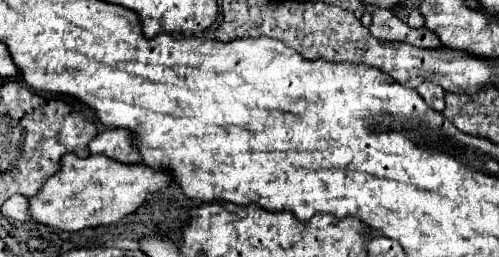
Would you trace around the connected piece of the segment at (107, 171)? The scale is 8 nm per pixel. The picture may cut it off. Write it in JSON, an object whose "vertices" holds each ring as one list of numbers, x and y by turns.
{"vertices":[[67,153,59,161,59,171,45,179,37,195,29,197,29,215,41,225,71,233,111,225,133,213,145,201,147,193,155,193,167,183,171,183,167,173,153,171,147,165,121,165,105,159,105,155,79,159,75,153]]}

